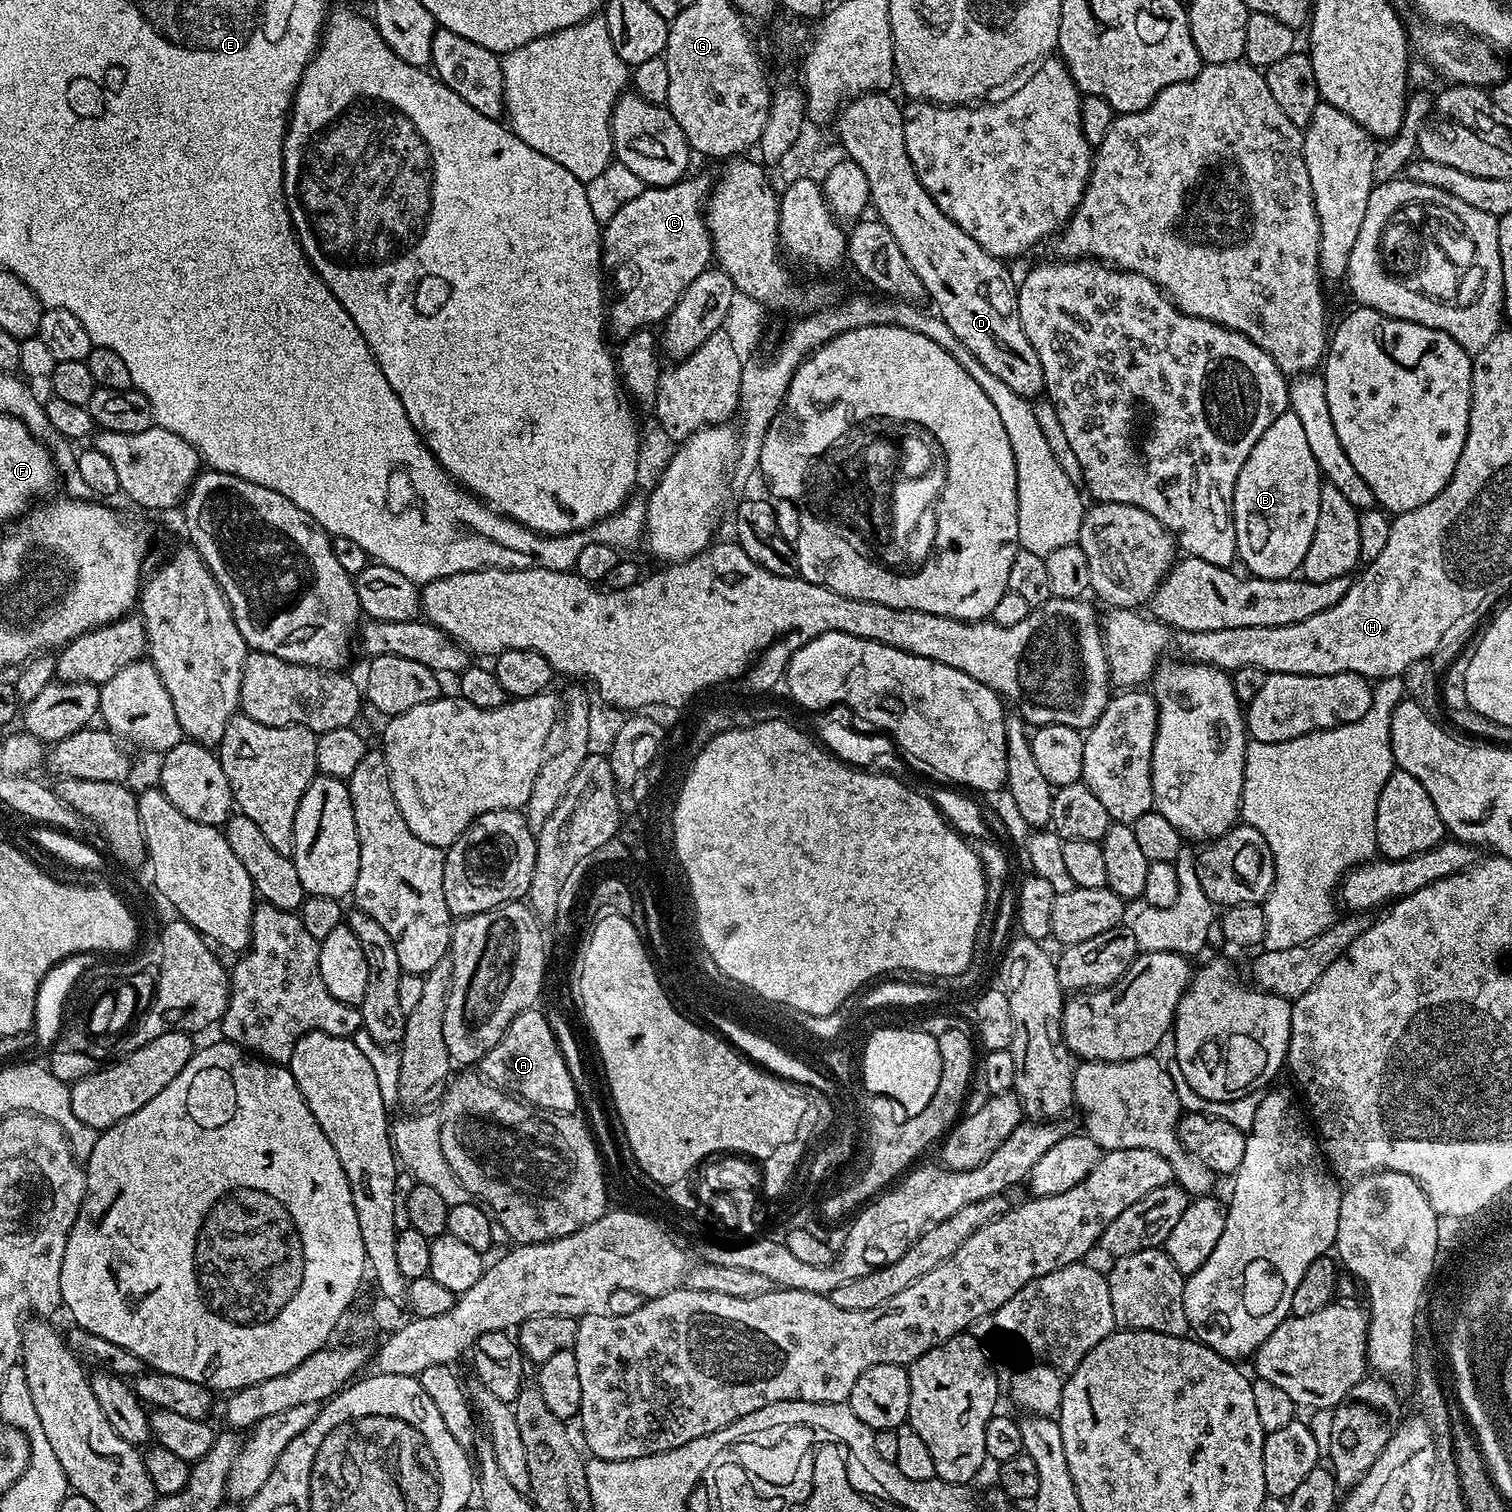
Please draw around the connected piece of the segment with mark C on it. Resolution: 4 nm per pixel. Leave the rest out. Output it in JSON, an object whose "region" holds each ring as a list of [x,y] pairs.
{"region":[[[691,176],[677,180],[666,188],[645,187],[638,198],[626,202],[626,206],[622,206],[622,210],[618,210],[618,214],[614,214],[614,218],[603,225],[602,244],[607,255],[609,252],[616,256],[618,263],[625,264],[636,275],[636,285],[613,308],[611,305],[607,313],[606,324],[613,337],[623,338],[639,328],[659,325],[668,317],[670,310],[674,310],[686,286],[690,286],[690,282],[694,282],[694,278],[698,278],[698,274],[702,274],[713,263],[712,239],[702,211],[710,195],[710,180],[708,184],[704,176]]]}

